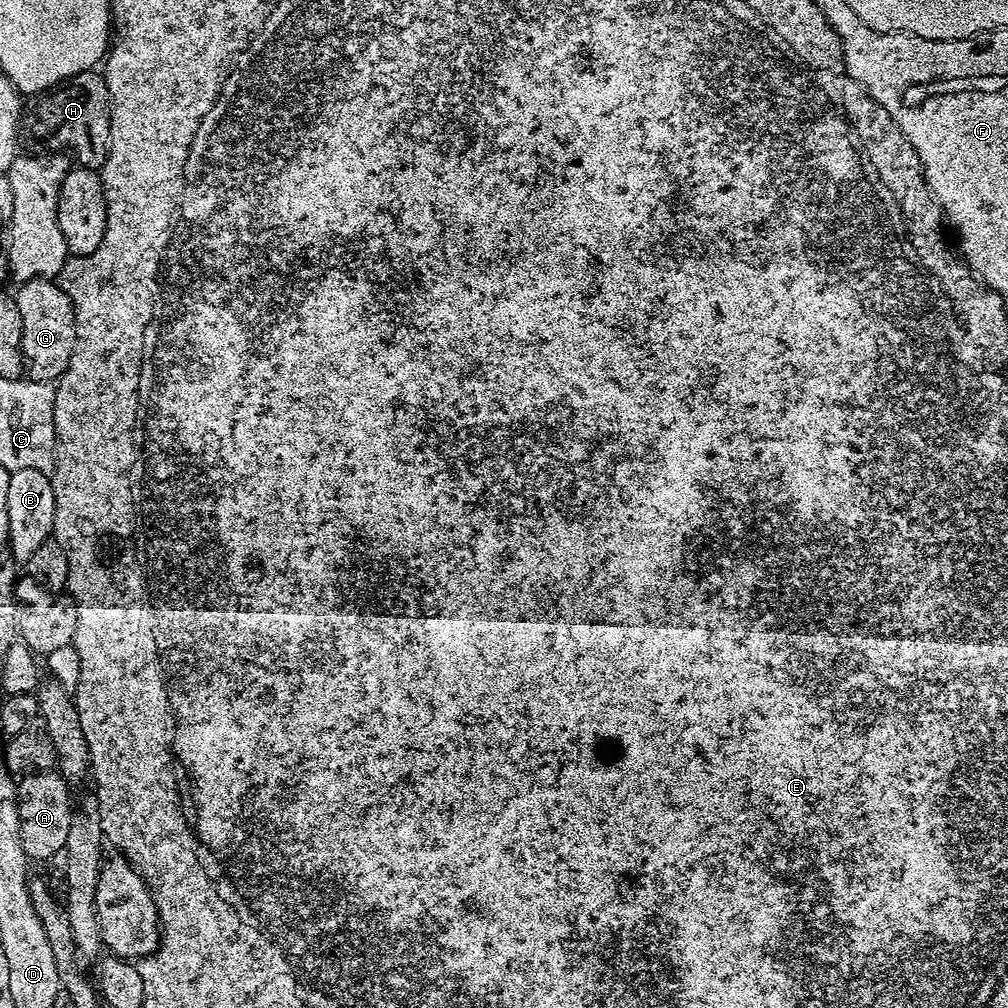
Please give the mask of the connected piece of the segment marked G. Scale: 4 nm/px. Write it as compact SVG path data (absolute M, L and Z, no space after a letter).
M39 276L25 280L15 289L18 314L22 314L22 342L24 371L29 381L56 382L70 366L70 354L74 354L76 319L70 298L60 289L55 279Z

